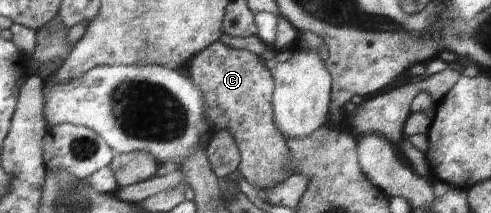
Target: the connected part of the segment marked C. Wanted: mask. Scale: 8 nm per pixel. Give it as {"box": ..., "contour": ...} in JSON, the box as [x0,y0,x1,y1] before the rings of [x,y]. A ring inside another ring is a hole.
{"box":[185,41,290,190],"contour":[[[219,41],[198,53],[185,67],[193,85],[199,87],[205,97],[211,127],[214,131],[225,129],[235,138],[241,154],[237,170],[249,185],[265,190],[283,181],[287,177],[290,149],[271,119],[274,79],[269,69],[259,63],[254,53],[233,49]]]}

